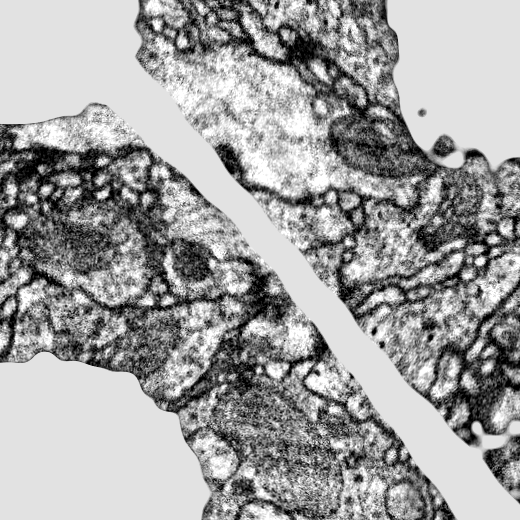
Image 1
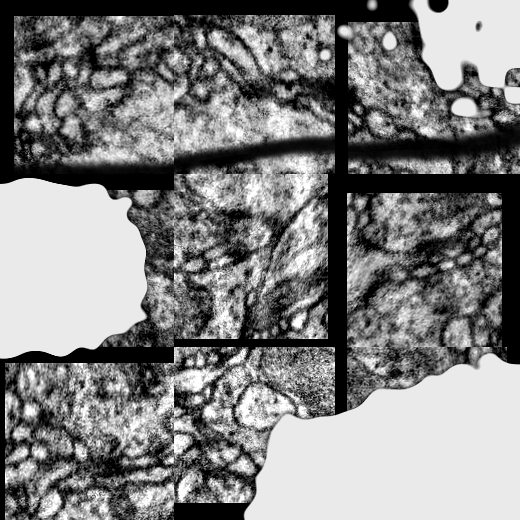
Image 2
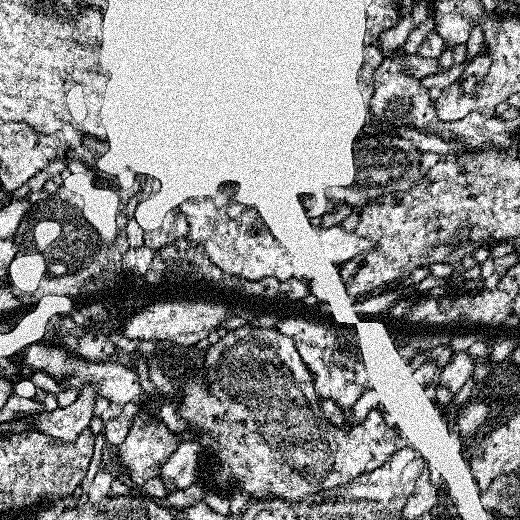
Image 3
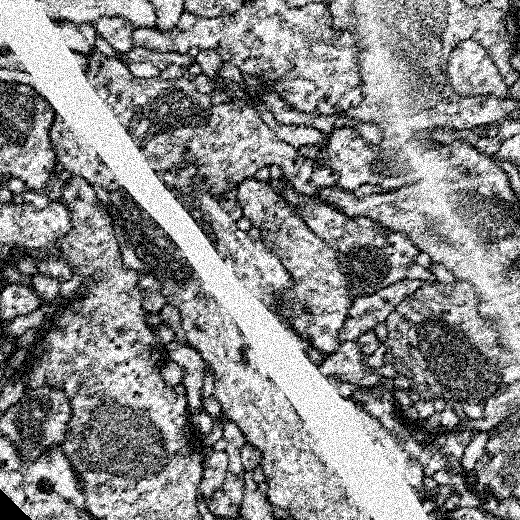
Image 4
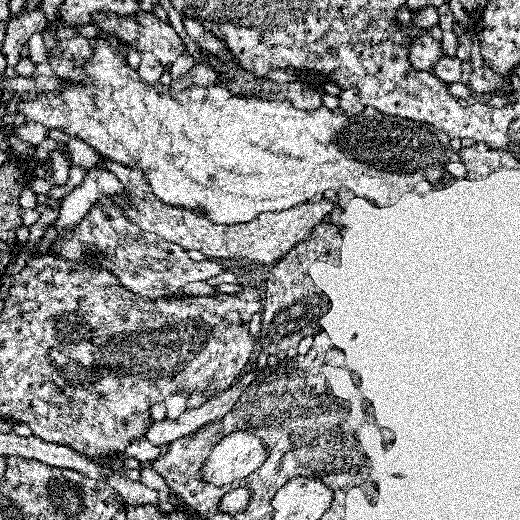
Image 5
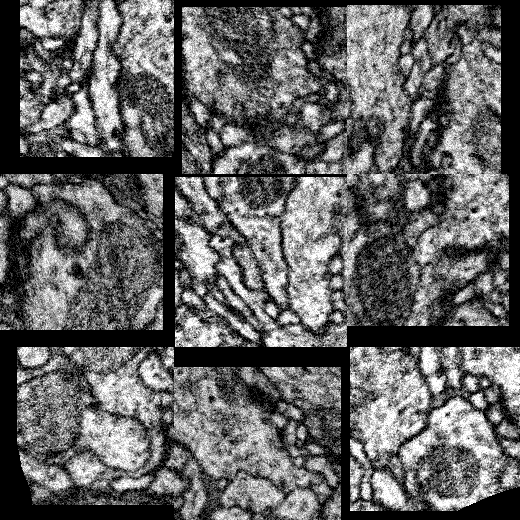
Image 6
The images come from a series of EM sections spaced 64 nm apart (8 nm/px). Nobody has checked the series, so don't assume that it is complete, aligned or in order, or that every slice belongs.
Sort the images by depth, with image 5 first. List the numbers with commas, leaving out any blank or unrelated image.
5, 2, 1, 4, 6, 3

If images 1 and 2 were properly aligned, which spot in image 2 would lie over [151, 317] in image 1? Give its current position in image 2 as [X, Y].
[188, 282]

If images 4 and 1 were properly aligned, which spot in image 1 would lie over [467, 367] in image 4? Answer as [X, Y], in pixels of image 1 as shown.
[46, 246]

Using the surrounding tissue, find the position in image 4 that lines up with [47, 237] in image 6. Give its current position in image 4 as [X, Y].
[485, 46]

